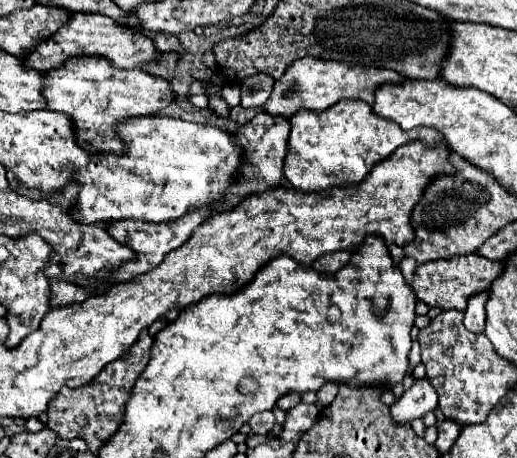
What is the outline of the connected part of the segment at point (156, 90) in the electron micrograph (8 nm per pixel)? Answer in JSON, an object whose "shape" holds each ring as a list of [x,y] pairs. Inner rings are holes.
{"shape":[[[77,56],[63,66],[43,74],[43,96],[47,110],[63,112],[71,118],[75,142],[89,152],[121,152],[123,142],[113,134],[113,126],[131,116],[149,116],[173,102],[167,80],[151,76],[139,68],[121,70],[101,56]]]}

